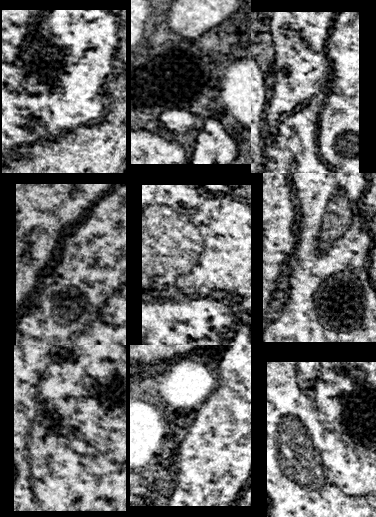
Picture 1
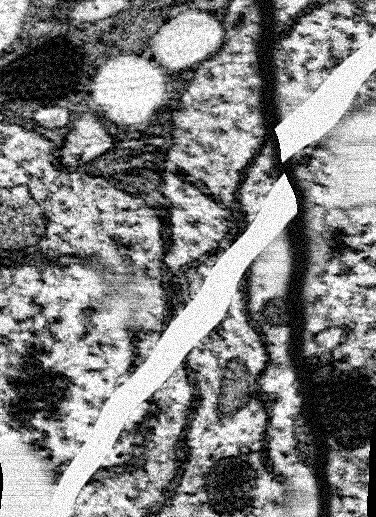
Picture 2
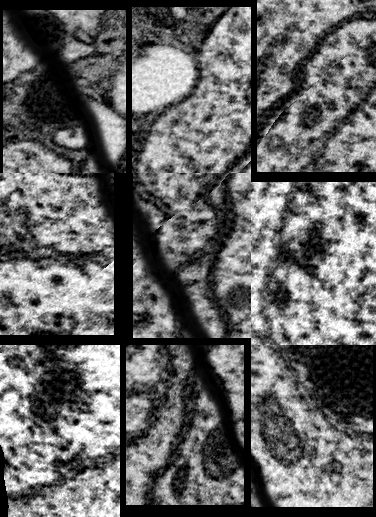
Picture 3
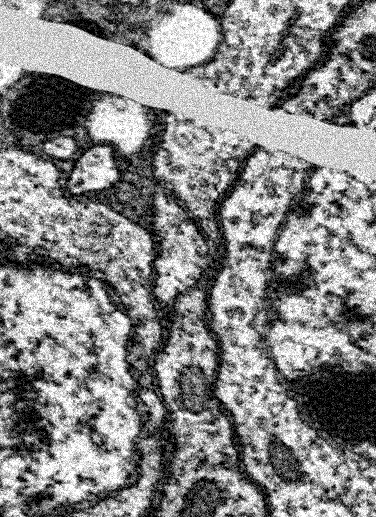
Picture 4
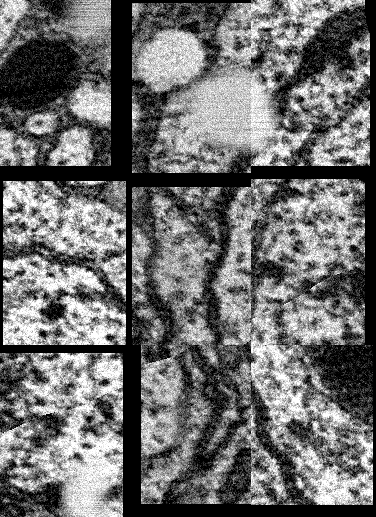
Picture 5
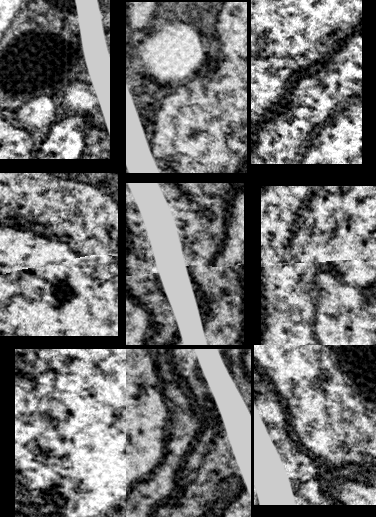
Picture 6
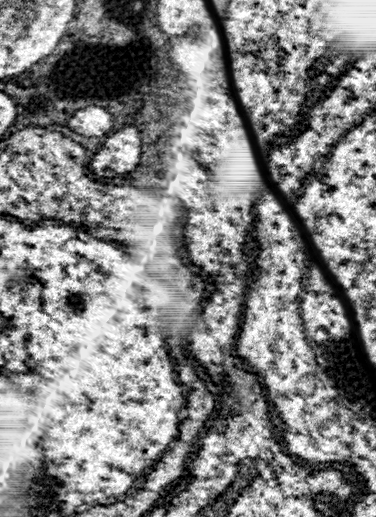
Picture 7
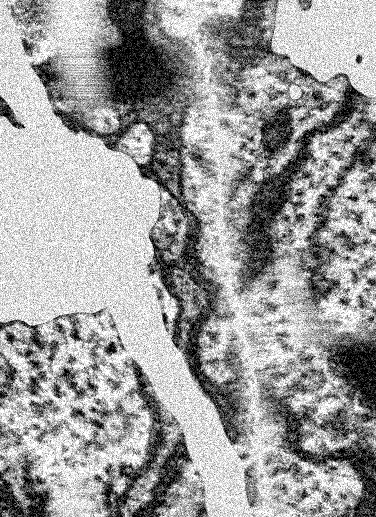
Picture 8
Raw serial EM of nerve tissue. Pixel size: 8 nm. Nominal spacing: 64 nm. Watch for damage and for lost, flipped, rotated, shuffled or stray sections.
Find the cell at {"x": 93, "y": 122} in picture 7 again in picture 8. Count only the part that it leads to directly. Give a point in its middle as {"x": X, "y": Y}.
{"x": 105, "y": 121}

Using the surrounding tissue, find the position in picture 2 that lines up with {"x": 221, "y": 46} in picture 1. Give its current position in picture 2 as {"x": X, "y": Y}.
{"x": 95, "y": 44}

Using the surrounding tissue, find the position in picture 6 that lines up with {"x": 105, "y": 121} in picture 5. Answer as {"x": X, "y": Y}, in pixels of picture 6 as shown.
{"x": 92, "y": 113}

